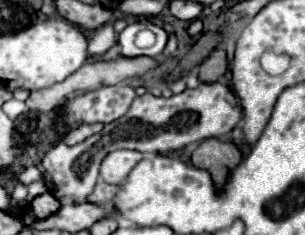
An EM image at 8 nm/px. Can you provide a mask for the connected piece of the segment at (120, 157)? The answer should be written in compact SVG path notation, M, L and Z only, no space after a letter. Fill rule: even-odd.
M114 150L104 158L100 166L100 176L108 184L120 184L142 158L144 154L138 150Z

